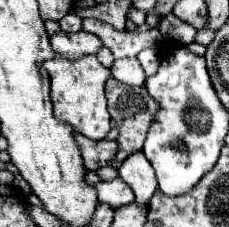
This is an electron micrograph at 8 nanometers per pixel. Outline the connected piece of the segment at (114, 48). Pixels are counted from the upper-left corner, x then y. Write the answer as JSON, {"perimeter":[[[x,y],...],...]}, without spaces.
{"perimeter":[[[83,18],[83,30],[95,34],[113,52],[115,60],[137,56],[141,50],[159,47],[163,43],[163,36],[159,30],[121,32],[115,30],[111,24],[105,24],[95,18]]]}

